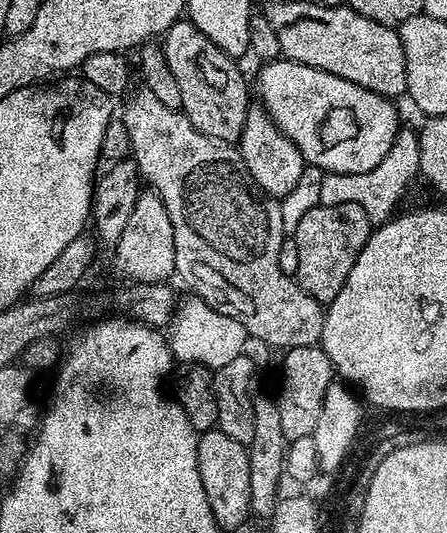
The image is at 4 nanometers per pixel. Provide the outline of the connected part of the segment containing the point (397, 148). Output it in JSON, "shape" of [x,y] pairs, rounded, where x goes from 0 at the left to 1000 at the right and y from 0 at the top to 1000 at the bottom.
{"shape":[[[895,244],[861,296],[834,319],[808,326],[729,325],[718,341],[716,383],[763,386],[772,379],[790,379],[808,386],[817,402],[826,402],[832,422],[846,424],[875,411],[890,392],[884,388],[890,386],[893,373],[908,364],[919,336],[937,328],[937,257],[926,246]]]}

